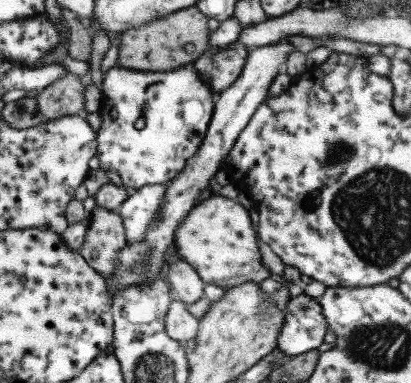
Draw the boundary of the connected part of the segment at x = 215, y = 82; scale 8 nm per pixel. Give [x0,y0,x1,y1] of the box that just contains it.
[191,41,247,93]

